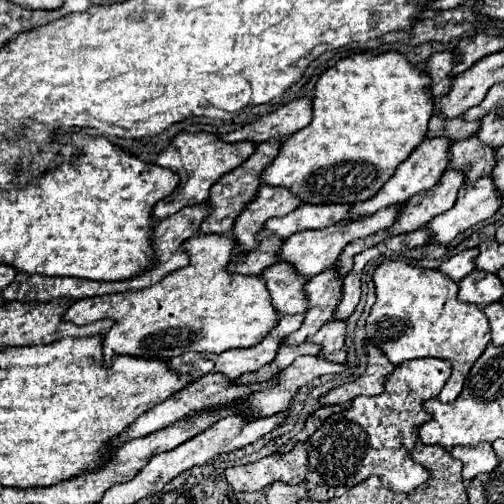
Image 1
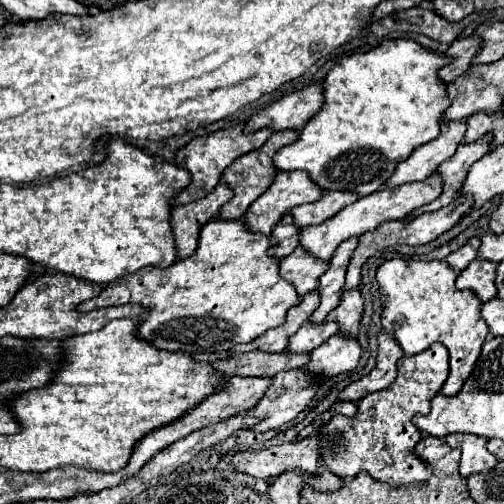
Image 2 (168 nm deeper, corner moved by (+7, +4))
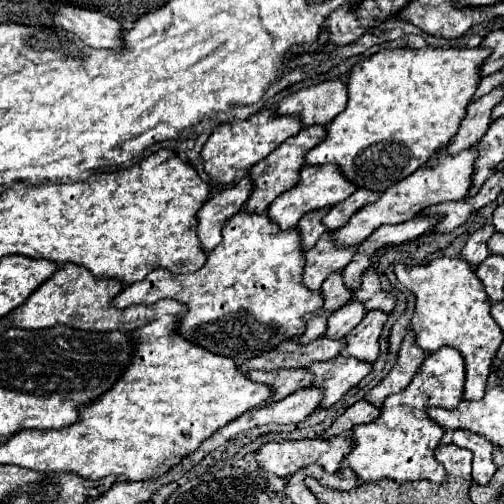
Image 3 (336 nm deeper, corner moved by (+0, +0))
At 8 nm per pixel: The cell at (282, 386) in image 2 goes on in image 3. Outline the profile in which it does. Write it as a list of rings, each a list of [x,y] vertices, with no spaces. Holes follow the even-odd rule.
[[[335,356],[331,360],[311,364],[309,370],[315,374],[313,386],[325,388],[325,398],[321,408],[329,408],[335,402],[339,402],[351,388],[355,388],[371,372],[371,364],[355,358]]]

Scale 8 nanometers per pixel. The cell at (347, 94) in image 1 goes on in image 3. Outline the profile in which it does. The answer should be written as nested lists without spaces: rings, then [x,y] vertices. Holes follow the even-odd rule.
[[[425,46],[419,50],[411,48],[381,50],[371,58],[355,64],[347,82],[349,90],[347,108],[339,116],[335,116],[335,120],[327,126],[327,138],[305,156],[307,164],[317,166],[335,162],[339,164],[347,180],[355,182],[359,188],[385,192],[395,182],[413,174],[423,162],[429,160],[429,156],[435,150],[451,142],[481,82],[481,64],[489,56],[491,56],[489,48]]]

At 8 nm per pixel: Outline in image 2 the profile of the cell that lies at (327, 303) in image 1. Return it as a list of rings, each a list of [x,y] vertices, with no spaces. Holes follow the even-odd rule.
[[[348,238],[336,248],[336,252],[334,252],[334,256],[330,260],[328,270],[318,280],[320,282],[320,286],[318,286],[320,306],[312,312],[310,324],[320,324],[328,316],[328,312],[334,310],[336,304],[340,302],[344,276],[346,276],[346,266],[350,262],[350,256],[352,256],[356,244],[358,244],[358,238]]]

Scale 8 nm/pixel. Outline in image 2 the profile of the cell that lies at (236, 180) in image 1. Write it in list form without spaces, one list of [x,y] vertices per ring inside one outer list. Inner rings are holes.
[[[296,130],[274,132],[274,134],[264,142],[262,148],[252,150],[252,152],[244,154],[244,156],[236,158],[236,160],[224,170],[222,182],[234,192],[234,198],[228,200],[228,202],[220,208],[220,212],[218,212],[218,218],[220,218],[220,220],[242,220],[244,212],[248,210],[248,206],[272,184],[272,178],[274,178],[274,174],[276,174],[276,168],[272,168],[272,156],[274,156],[276,150],[280,150],[282,146],[292,144],[292,140],[296,140],[296,136],[298,136]]]

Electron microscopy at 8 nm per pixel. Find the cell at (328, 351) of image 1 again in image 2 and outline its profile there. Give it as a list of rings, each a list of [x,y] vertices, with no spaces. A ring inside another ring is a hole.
[[[348,290],[342,294],[340,304],[326,316],[324,322],[336,322],[338,334],[344,338],[354,338],[358,334],[358,322],[362,318],[364,302],[358,290]]]

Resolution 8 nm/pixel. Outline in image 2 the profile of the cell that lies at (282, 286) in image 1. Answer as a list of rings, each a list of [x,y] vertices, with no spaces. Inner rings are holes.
[[[296,248],[290,256],[280,260],[280,276],[294,284],[298,296],[304,296],[312,290],[316,290],[316,280],[320,274],[324,274],[328,268],[328,262],[316,260],[314,256],[306,254],[304,248]]]

